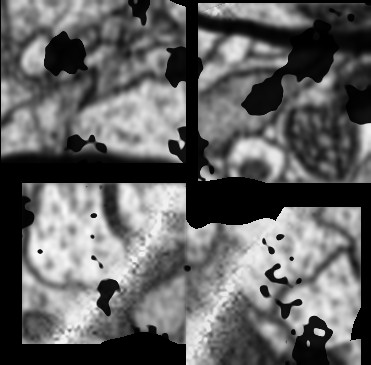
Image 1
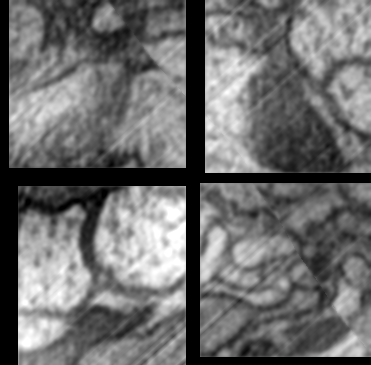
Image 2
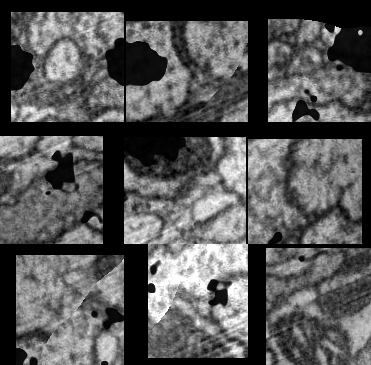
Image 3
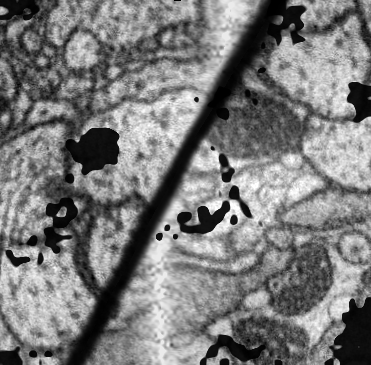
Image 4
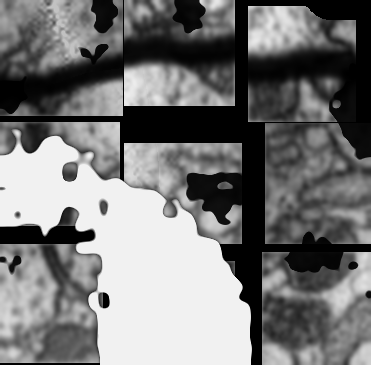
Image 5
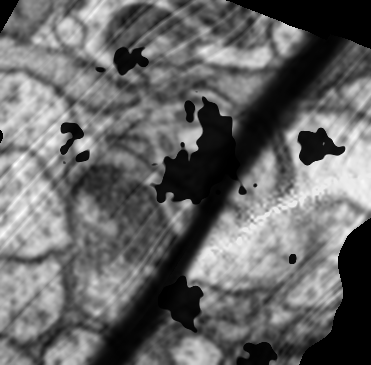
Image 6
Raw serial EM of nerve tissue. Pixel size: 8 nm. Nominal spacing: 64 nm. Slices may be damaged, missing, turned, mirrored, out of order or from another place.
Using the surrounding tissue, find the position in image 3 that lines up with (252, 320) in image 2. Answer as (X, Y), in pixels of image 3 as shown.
(282, 292)

